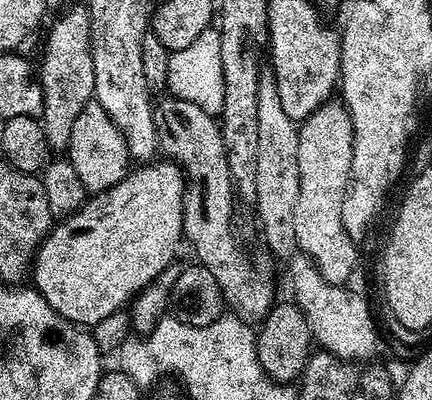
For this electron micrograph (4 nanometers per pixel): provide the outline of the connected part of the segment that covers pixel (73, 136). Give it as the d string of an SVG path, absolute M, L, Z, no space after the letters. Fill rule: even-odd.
M95 101L88 103L86 109L78 113L78 121L74 121L74 129L70 133L66 158L72 162L71 174L88 193L105 191L118 185L118 181L122 181L130 170L128 146L118 125L110 121L106 109L102 109L102 105Z

